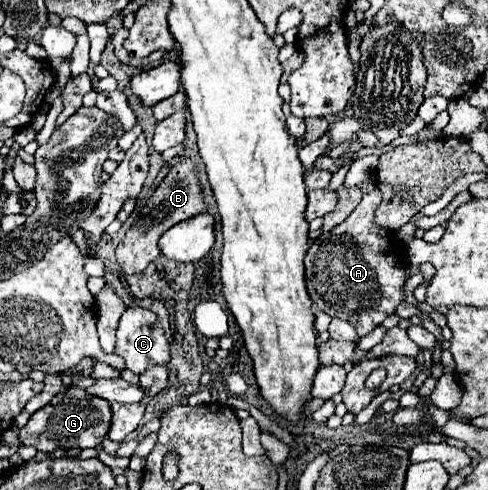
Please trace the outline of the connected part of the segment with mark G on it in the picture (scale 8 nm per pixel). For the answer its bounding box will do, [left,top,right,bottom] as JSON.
[18,389,110,451]

